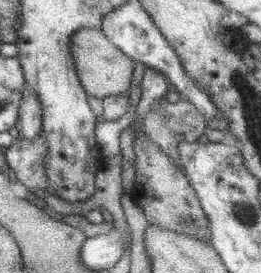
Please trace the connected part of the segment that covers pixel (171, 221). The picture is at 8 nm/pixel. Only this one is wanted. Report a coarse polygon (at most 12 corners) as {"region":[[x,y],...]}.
{"region":[[134,132],[131,198],[150,225],[207,242],[209,220],[182,170]]}

